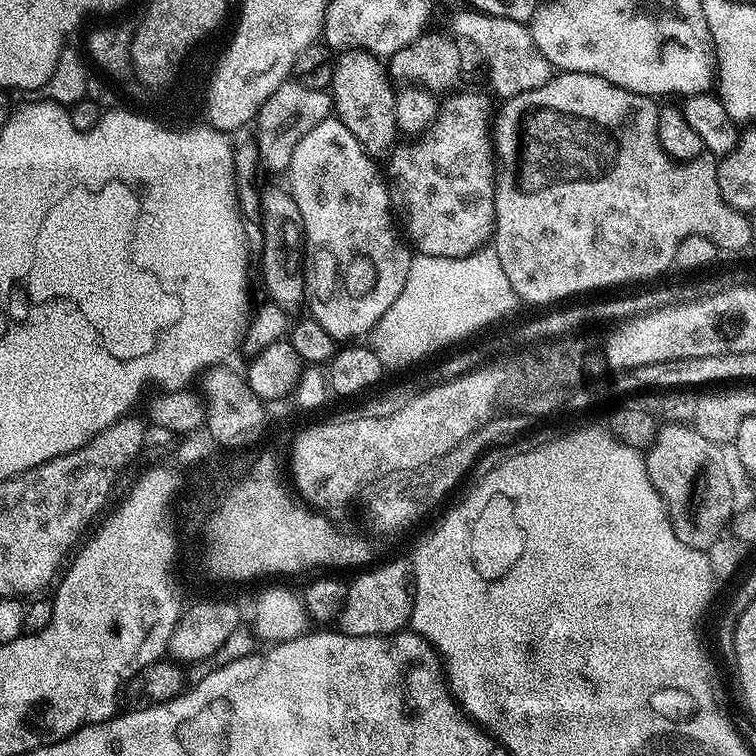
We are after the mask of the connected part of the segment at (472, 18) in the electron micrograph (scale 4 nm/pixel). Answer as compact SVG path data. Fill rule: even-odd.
M467 11L457 14L455 35L460 38L465 36L484 55L484 60L488 63L488 80L498 95L504 96L503 98L511 98L523 92L538 90L542 86L546 86L546 82L554 75L554 69L552 63L542 54L542 50L538 50L527 23L511 20L505 16L490 16L486 12Z

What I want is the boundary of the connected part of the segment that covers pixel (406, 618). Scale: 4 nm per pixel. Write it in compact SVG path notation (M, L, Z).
M407 557L363 571L348 587L341 629L350 636L389 636L405 629L412 616L412 569Z

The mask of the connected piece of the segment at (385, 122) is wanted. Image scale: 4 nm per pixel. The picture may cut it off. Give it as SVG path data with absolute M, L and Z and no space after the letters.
M365 50L341 51L335 57L335 62L336 69L330 89L335 119L341 120L346 130L350 130L354 138L358 138L369 156L380 158L380 155L384 151L385 155L398 140L394 114L397 89L392 88L389 69L381 57L373 56Z

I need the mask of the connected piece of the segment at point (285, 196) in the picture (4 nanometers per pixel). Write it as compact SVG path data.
M265 187L261 196L263 216L258 223L258 229L264 235L264 245L260 248L260 272L264 275L267 299L278 305L283 312L295 314L300 303L305 303L306 300L301 272L304 227L302 214L298 214L298 202L294 202L291 192L280 188Z

